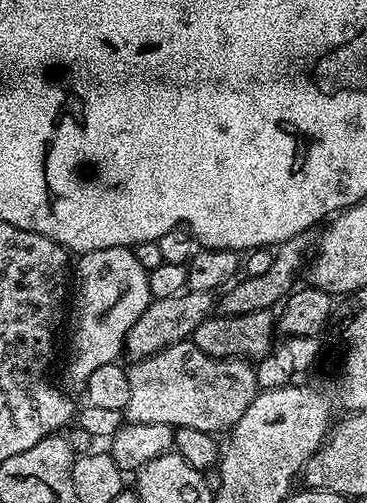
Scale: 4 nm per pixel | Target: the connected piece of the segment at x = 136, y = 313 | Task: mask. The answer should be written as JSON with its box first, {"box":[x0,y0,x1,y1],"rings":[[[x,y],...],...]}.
{"box":[67,247,151,389],"rings":[[[110,247],[109,249],[97,249],[84,255],[79,255],[79,268],[73,271],[73,299],[75,295],[75,328],[71,331],[71,364],[67,367],[67,379],[75,386],[75,389],[83,388],[89,381],[89,373],[94,373],[100,365],[109,365],[116,362],[124,354],[124,343],[130,327],[137,321],[146,307],[151,303],[151,290],[149,289],[149,272],[137,261],[134,250],[131,247]]]}

